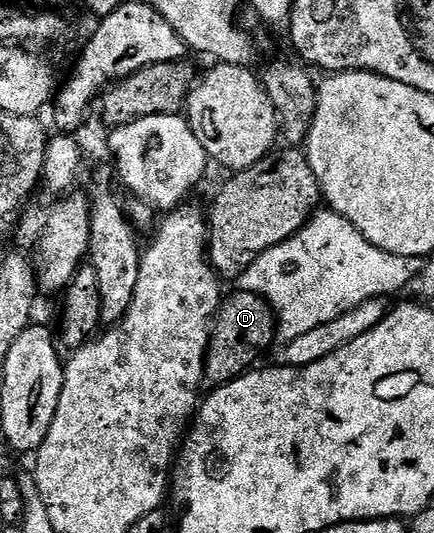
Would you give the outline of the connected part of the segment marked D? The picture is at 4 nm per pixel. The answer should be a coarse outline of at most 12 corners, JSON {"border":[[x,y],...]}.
{"border":[[244,290],[222,299],[206,381],[232,382],[276,341],[271,305]]}

